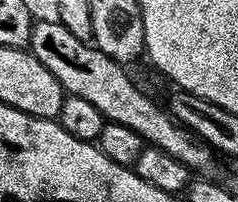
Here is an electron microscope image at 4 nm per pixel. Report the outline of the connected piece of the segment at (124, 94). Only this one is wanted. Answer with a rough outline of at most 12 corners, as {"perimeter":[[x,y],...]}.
{"perimeter":[[57,19],[29,51],[67,94],[213,178],[216,154]]}

